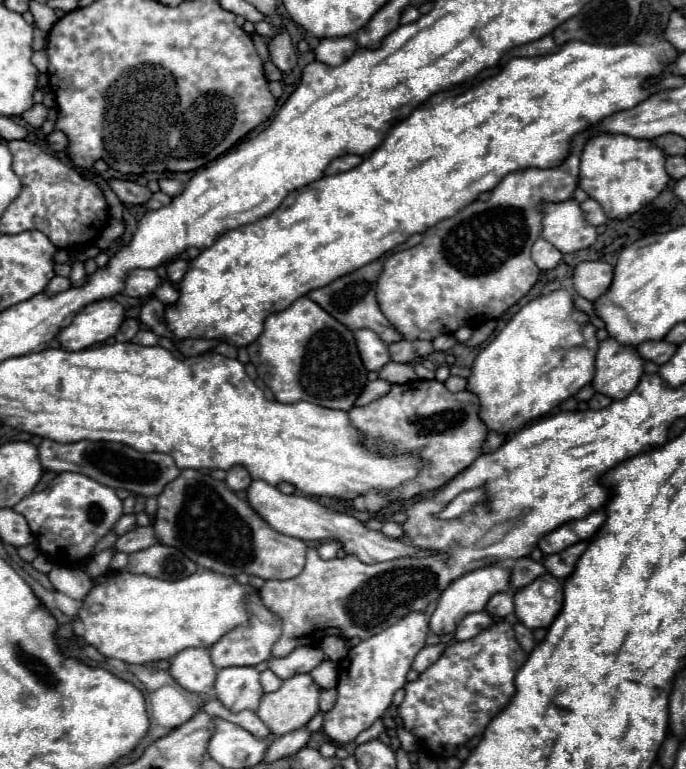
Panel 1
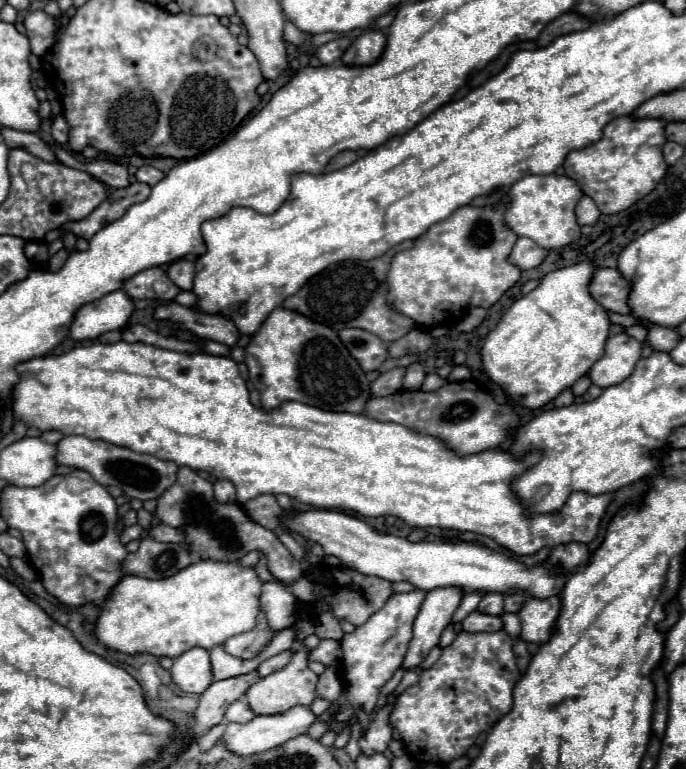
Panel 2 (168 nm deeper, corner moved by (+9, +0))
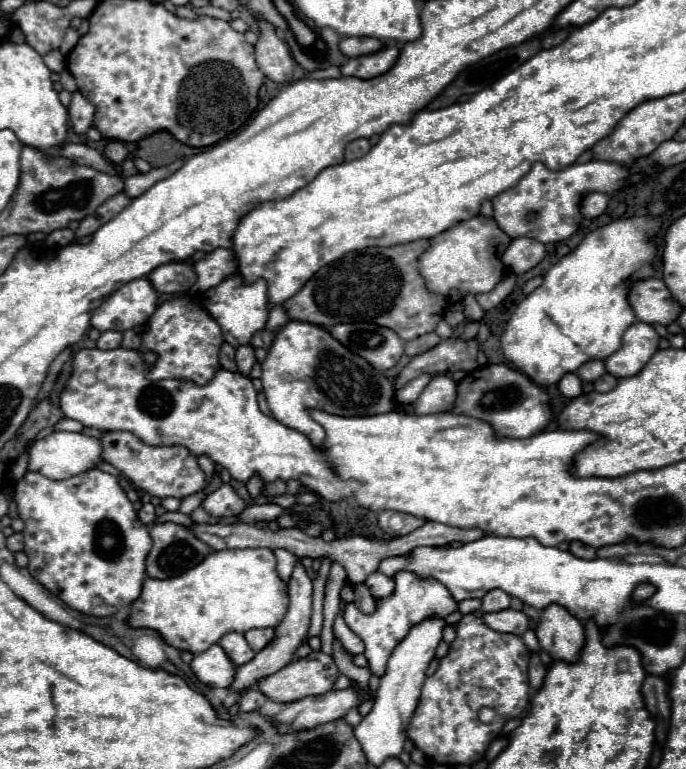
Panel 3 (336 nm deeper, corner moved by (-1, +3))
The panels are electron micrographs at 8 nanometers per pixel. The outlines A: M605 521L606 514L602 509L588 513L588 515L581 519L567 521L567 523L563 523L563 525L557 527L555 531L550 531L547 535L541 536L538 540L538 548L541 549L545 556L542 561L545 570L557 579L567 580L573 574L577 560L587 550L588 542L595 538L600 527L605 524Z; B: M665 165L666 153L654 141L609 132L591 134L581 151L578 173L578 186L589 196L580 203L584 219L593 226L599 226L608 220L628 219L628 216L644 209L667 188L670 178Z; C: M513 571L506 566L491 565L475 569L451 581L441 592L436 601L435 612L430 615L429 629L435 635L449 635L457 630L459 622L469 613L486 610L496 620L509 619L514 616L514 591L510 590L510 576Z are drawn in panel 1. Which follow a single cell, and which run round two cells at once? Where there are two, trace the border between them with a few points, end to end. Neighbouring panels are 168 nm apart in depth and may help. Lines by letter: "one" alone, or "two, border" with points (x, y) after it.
A: two, border (588, 541), (585, 539), (574, 542), (560, 551), (545, 556)
B: two, border (589, 198), (594, 198), (599, 203), (608, 219)
C: two, border (510, 590), (496, 592), (486, 602), (485, 609)

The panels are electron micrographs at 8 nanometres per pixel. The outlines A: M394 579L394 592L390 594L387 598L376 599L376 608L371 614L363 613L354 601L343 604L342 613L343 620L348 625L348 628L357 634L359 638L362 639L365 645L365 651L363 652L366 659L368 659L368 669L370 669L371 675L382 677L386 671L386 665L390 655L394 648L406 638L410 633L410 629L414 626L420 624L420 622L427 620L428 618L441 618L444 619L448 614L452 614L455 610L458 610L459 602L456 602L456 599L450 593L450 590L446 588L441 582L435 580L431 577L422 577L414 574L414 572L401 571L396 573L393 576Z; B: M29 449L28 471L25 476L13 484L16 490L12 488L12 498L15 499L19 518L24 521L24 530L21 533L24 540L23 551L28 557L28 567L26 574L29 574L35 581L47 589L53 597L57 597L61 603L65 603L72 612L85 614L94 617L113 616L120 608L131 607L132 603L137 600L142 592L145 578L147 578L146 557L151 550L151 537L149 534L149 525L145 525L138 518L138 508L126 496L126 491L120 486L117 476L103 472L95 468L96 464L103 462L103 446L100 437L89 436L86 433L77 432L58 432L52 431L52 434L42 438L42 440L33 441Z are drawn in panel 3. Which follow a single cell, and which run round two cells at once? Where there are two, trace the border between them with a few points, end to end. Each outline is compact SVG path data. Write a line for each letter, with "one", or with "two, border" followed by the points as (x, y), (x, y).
A: one
B: two, border (94, 468), (91, 467), (64, 479), (52, 479), (38, 471), (28, 471)

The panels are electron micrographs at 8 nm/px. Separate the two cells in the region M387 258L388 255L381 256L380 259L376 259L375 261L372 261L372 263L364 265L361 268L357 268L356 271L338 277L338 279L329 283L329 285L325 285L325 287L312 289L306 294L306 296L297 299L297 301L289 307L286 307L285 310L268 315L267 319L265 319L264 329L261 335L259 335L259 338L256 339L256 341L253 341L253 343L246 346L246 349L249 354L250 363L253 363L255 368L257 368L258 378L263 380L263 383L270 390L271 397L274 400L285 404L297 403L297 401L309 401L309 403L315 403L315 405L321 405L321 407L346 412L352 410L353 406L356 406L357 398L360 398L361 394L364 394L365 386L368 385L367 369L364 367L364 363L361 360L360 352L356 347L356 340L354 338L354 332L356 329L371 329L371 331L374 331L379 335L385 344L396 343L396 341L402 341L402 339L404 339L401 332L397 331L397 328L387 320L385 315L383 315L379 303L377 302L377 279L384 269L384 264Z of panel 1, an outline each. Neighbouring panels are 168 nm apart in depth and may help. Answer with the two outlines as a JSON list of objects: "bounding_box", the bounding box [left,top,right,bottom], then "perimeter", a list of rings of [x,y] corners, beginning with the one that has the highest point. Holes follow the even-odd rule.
[{"bounding_box":[306,255,404,344],"perimeter":[[[388,255],[381,256],[380,259],[376,259],[372,263],[357,268],[356,271],[338,277],[338,279],[329,283],[329,285],[325,285],[325,287],[312,289],[306,294],[306,297],[317,303],[317,306],[327,311],[334,319],[337,319],[337,322],[345,325],[351,331],[355,332],[356,329],[371,329],[371,331],[379,335],[385,344],[402,341],[404,339],[403,335],[383,315],[377,302],[377,279],[384,269],[387,258]]]},{"bounding_box":[246,296,368,412],"perimeter":[[[306,296],[297,299],[297,301],[289,307],[286,307],[285,310],[268,315],[267,319],[265,319],[264,329],[261,335],[259,335],[256,341],[246,346],[246,349],[249,354],[250,363],[253,363],[255,368],[257,368],[258,378],[263,380],[263,383],[271,392],[271,397],[279,401],[279,403],[291,404],[297,403],[297,401],[309,401],[309,403],[315,403],[315,405],[321,405],[321,407],[327,407],[328,409],[348,412],[352,410],[353,406],[356,406],[357,398],[360,398],[361,394],[364,394],[365,386],[368,385],[367,369],[364,367],[360,352],[356,347],[354,331],[351,331],[345,327],[345,325],[337,322],[337,319],[334,319],[327,311],[322,310],[321,307],[317,306],[317,303],[311,301],[311,299]]]}]

